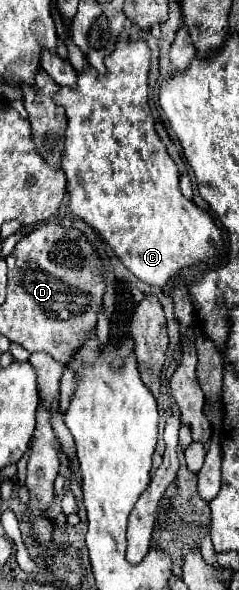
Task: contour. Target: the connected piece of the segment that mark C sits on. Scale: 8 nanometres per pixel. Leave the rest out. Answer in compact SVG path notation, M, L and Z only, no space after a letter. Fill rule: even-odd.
M117 41L113 53L109 57L105 57L105 67L107 67L107 73L105 75L99 75L93 67L87 67L83 71L77 73L77 87L61 87L57 91L57 95L53 97L53 101L57 101L63 109L65 109L65 115L67 115L67 133L65 133L65 149L63 149L63 159L61 159L61 169L65 171L67 175L67 193L69 193L69 209L75 217L83 219L85 223L89 223L93 229L99 231L99 235L109 243L109 247L115 251L115 255L123 261L123 265L141 281L149 283L149 285L155 285L155 287L161 287L161 289L167 289L167 285L177 279L179 271L183 267L191 267L195 263L201 263L201 261L211 261L215 255L217 255L217 249L221 247L221 231L219 227L213 223L213 219L203 211L199 209L193 201L185 199L183 193L179 191L179 169L175 165L175 161L169 157L167 153L167 147L163 145L163 141L159 139L159 135L155 133L155 127L153 127L153 117L151 117L151 109L149 109L149 103L147 103L147 73L149 73L149 47L145 45L145 41Z

